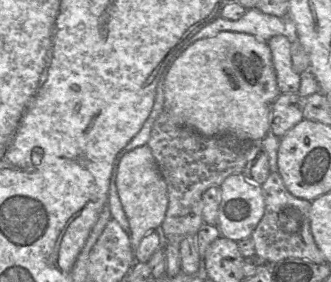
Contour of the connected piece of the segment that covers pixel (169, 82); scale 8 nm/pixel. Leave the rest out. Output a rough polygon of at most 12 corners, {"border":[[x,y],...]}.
{"border":[[192,39],[163,112],[207,137],[261,141],[281,94],[267,42]]}

